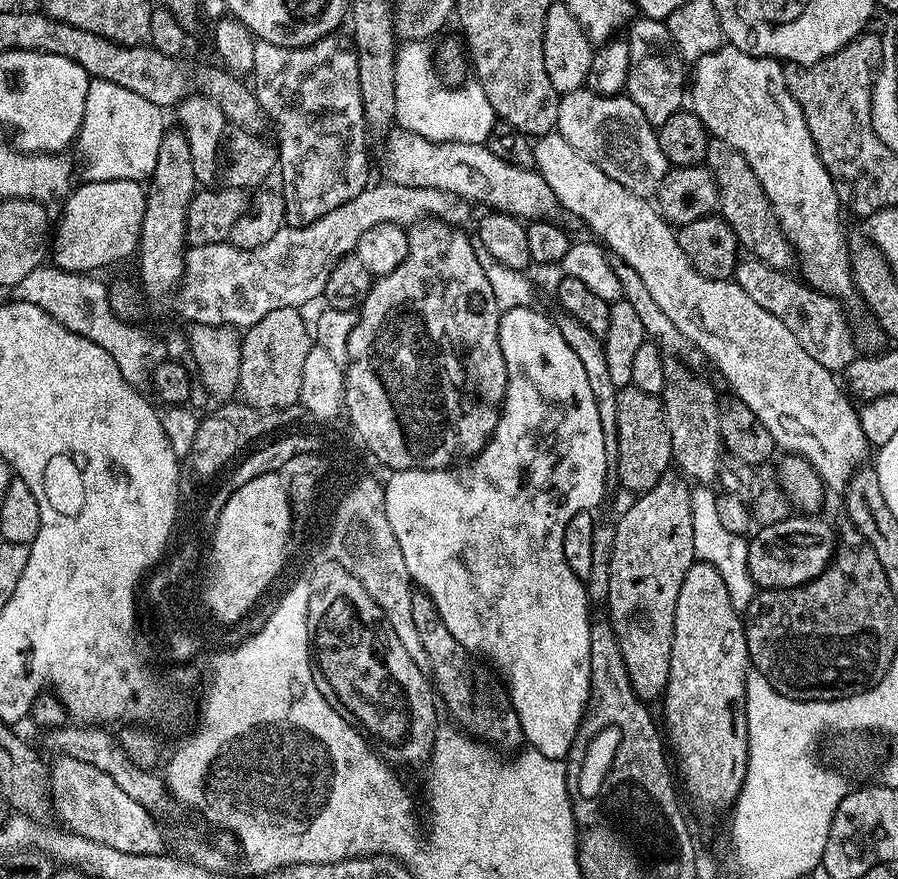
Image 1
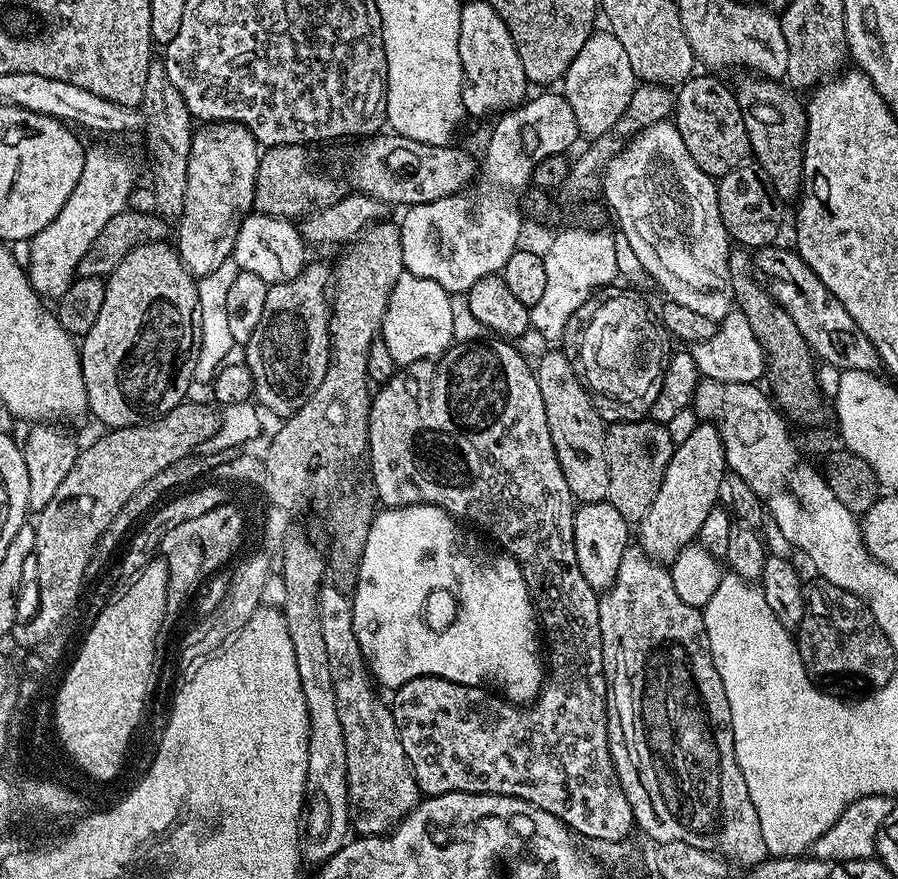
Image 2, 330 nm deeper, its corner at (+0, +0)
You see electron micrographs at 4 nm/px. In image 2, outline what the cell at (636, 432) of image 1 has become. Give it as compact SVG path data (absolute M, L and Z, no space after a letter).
M651 418L607 425L606 462L610 470L607 501L629 522L639 522L646 518L662 486L674 447L674 439L668 431L665 425Z

